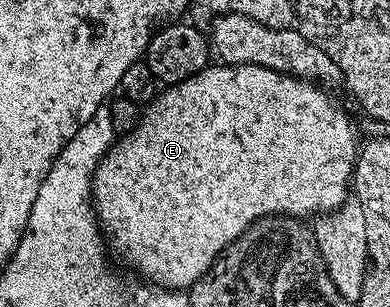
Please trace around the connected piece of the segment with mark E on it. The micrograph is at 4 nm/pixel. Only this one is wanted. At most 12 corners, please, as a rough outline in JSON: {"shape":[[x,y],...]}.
{"shape":[[260,65],[167,86],[94,170],[109,250],[193,287],[358,160],[329,90]]}

